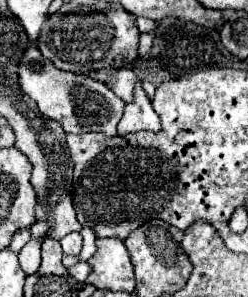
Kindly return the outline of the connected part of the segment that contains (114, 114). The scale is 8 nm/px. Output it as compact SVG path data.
M27 47L25 49L17 73L19 73L17 75L19 77L19 89L37 103L39 111L45 117L61 123L65 133L101 131L109 137L117 135L115 127L123 115L125 101L119 99L113 91L109 91L95 77L77 75L77 73L57 69L55 65L51 65L51 61L47 57L41 55L39 47Z

